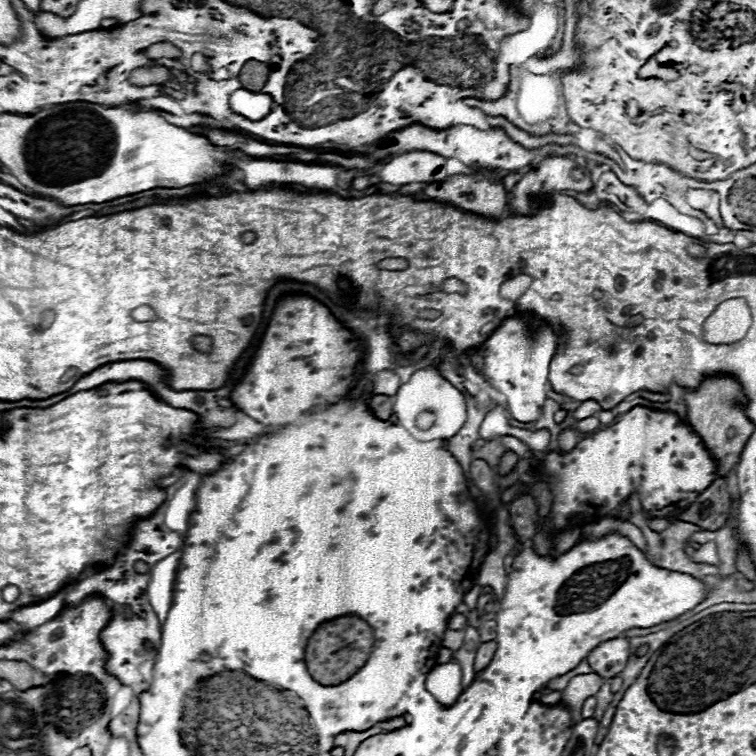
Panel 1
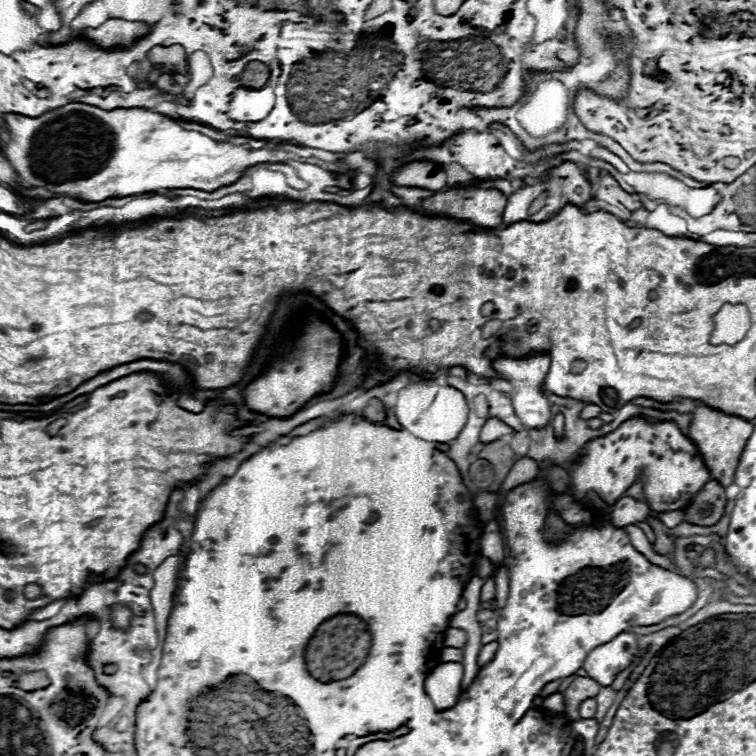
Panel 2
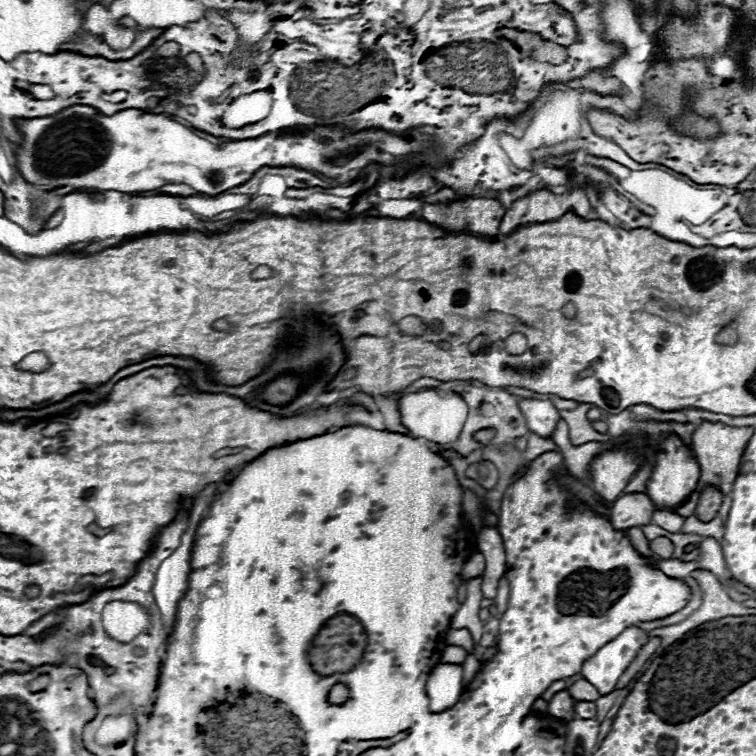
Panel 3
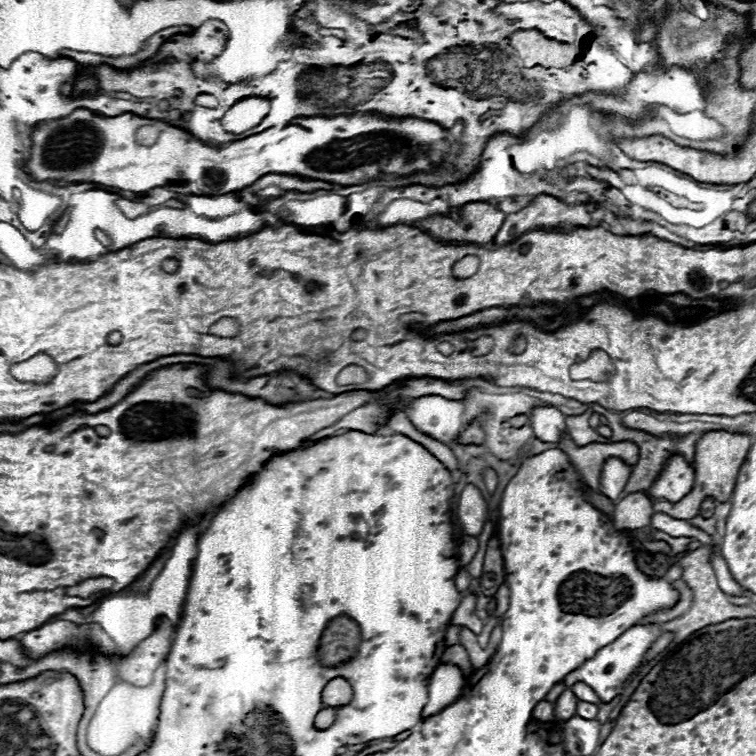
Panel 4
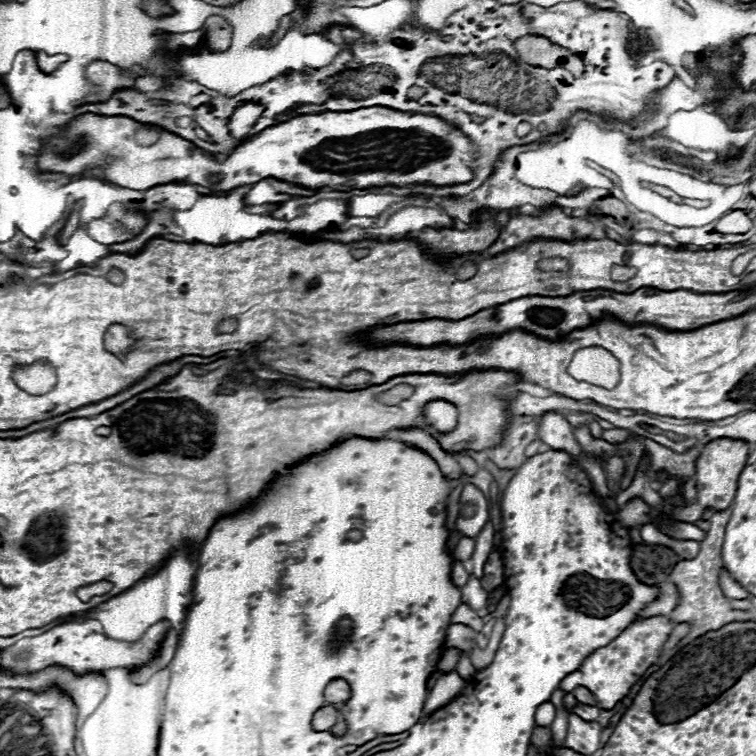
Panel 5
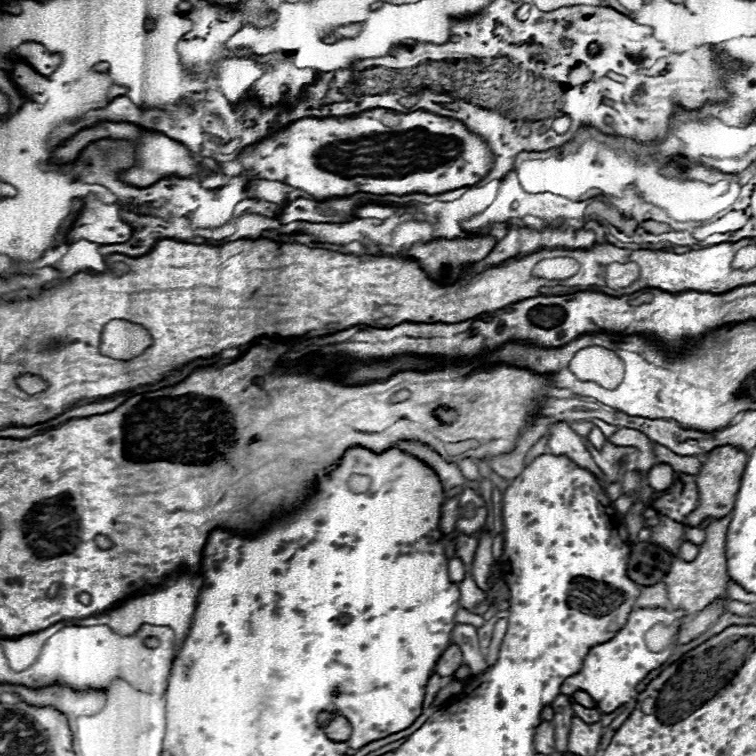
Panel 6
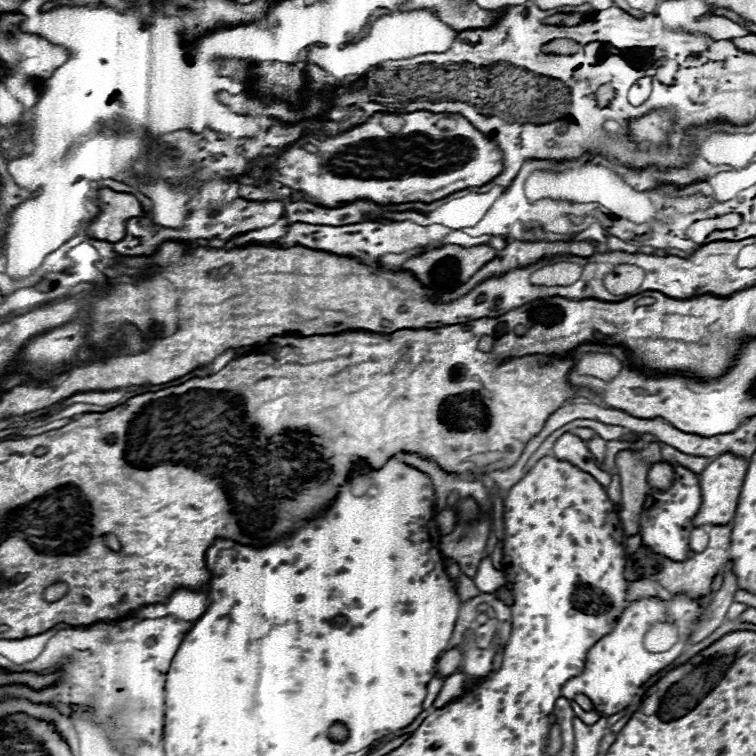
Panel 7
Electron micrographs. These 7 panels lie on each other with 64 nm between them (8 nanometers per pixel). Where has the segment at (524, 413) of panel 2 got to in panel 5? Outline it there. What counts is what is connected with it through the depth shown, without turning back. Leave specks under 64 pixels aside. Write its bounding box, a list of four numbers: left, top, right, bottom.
[540,412,584,458]

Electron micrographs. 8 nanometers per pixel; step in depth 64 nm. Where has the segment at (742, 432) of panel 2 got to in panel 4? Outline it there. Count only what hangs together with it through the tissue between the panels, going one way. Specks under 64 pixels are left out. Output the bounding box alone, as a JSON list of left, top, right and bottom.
[648,432,752,520]

